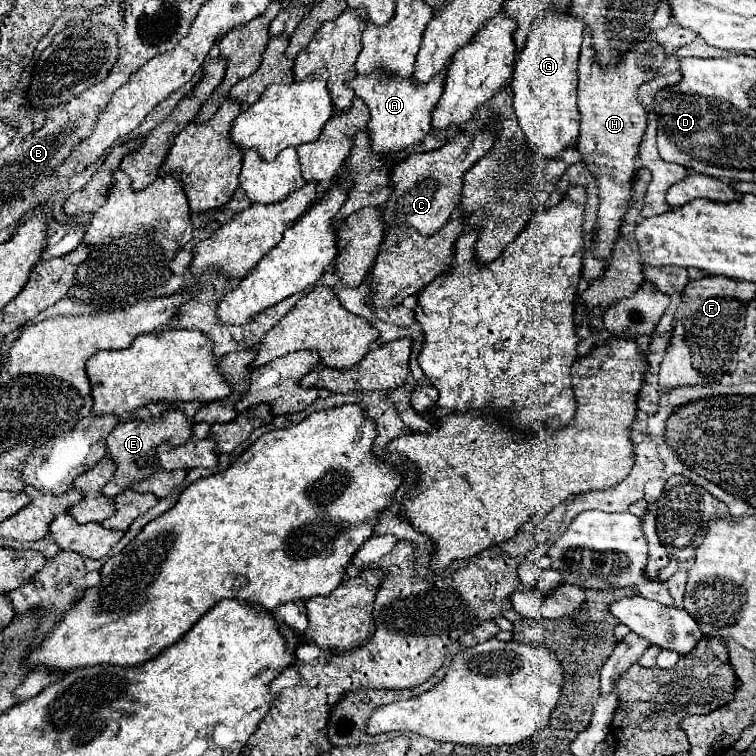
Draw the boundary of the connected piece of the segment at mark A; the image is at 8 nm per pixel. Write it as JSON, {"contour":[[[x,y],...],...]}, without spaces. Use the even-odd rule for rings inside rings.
{"contour":[[[375,69],[375,73],[357,75],[349,87],[355,91],[357,97],[365,101],[371,113],[369,131],[371,131],[371,149],[375,153],[387,155],[387,153],[399,153],[413,143],[419,143],[431,129],[431,113],[441,99],[443,85],[445,85],[447,73],[437,73],[431,77],[427,85],[415,85],[411,77],[395,77],[383,69]]]}

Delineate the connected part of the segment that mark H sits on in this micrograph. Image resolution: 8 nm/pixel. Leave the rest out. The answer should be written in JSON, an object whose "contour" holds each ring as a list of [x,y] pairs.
{"contour":[[[587,27],[583,33],[579,55],[579,153],[583,155],[589,171],[599,181],[599,215],[597,215],[597,255],[607,261],[613,243],[619,237],[623,215],[629,209],[631,183],[637,171],[639,143],[647,127],[647,111],[637,99],[637,89],[655,79],[665,65],[667,51],[657,41],[657,33],[647,35],[635,49],[629,49],[615,65],[601,65],[593,51],[593,33]]]}

